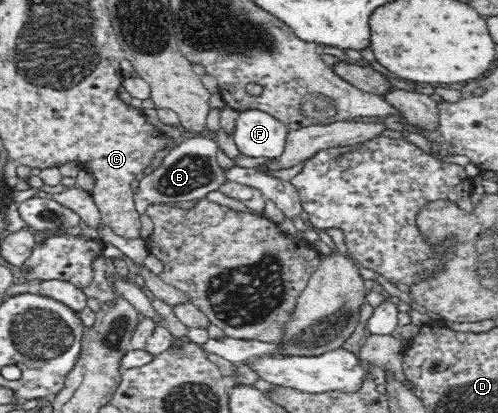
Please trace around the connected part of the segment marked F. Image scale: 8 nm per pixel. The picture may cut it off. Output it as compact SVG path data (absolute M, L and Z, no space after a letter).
M260 110L240 111L232 140L241 154L260 158L278 158L287 141L286 125Z

